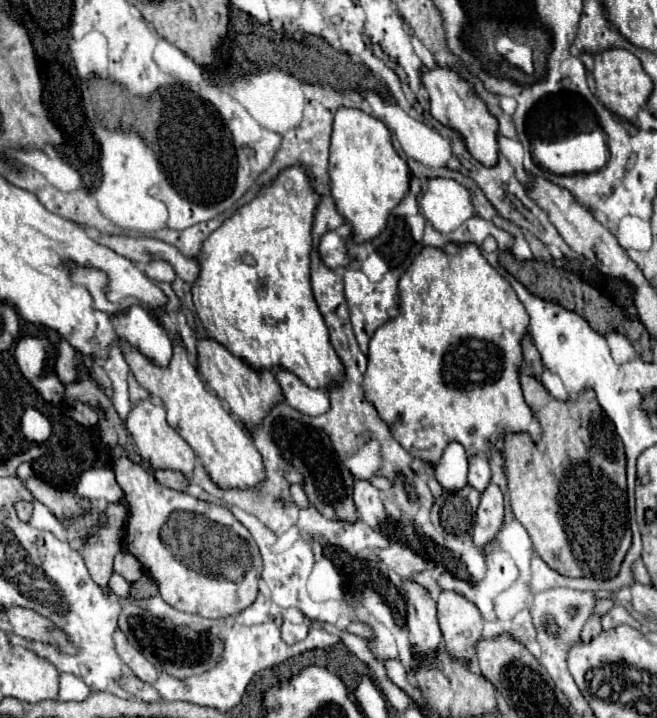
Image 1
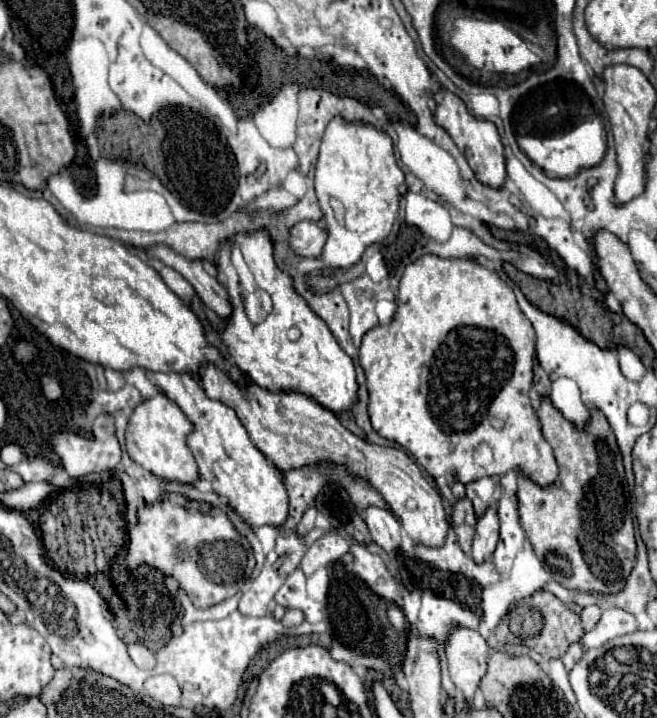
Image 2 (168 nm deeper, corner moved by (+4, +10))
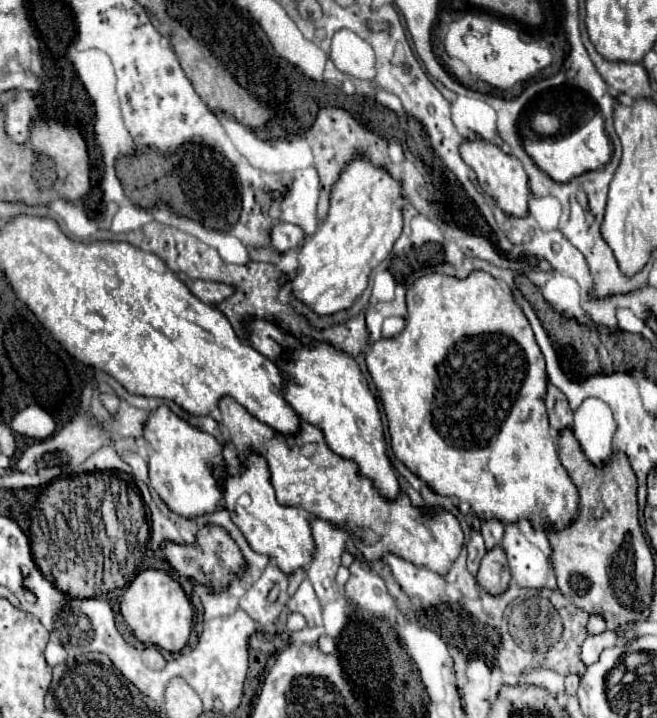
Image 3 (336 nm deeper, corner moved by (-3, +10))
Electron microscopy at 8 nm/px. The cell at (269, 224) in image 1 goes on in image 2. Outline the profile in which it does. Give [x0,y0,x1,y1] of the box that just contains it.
[216,228,356,412]

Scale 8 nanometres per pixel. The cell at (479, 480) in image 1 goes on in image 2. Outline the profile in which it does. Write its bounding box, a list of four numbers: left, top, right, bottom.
[466,478,498,516]

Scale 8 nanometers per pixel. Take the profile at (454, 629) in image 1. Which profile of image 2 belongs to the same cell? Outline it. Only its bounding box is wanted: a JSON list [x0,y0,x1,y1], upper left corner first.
[444,626,490,702]

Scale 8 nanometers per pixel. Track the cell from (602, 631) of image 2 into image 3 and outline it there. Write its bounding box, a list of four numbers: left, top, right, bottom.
[581,628,619,666]

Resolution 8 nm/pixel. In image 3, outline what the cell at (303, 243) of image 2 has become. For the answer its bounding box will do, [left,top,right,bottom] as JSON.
[271,222,305,254]

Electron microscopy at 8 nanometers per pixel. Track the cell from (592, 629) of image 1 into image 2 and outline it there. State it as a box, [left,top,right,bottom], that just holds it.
[564,640,582,670]

